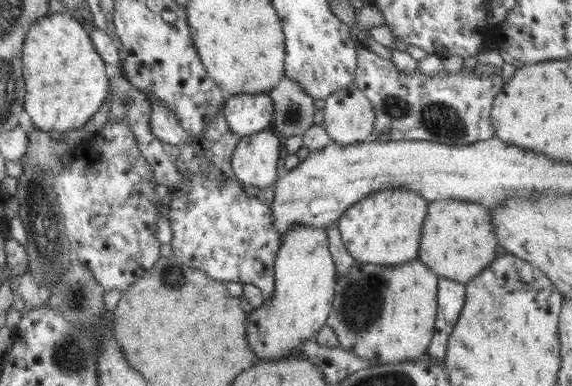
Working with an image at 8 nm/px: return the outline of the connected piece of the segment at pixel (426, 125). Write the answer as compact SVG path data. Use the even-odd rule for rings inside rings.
M363 47L357 49L353 84L367 96L375 110L373 139L382 142L427 140L462 146L495 135L490 111L505 81L501 75L480 77L464 67L456 74L444 70L431 77L421 70L401 73L390 59L383 59Z

